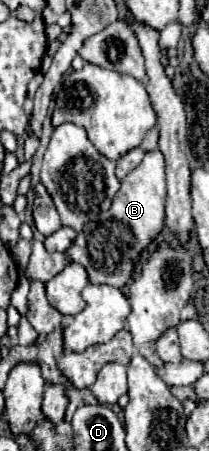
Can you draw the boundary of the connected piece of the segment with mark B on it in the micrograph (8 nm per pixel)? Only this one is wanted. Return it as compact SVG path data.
M146 152L140 166L136 166L124 180L114 196L110 214L100 214L96 222L88 222L86 230L78 232L74 246L66 252L70 262L78 262L88 270L92 284L110 284L116 288L126 286L130 280L134 262L146 244L164 226L164 202L166 202L166 166L162 152Z

